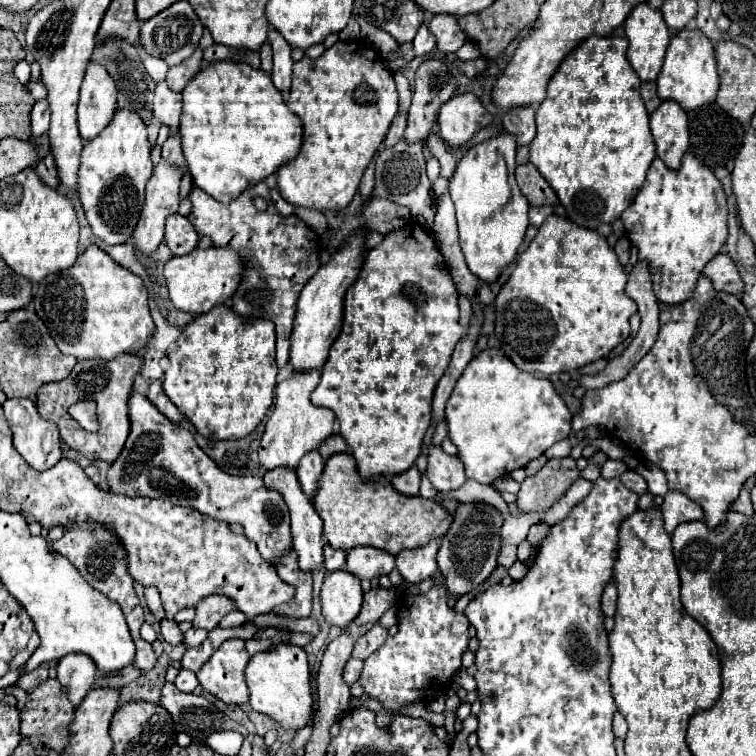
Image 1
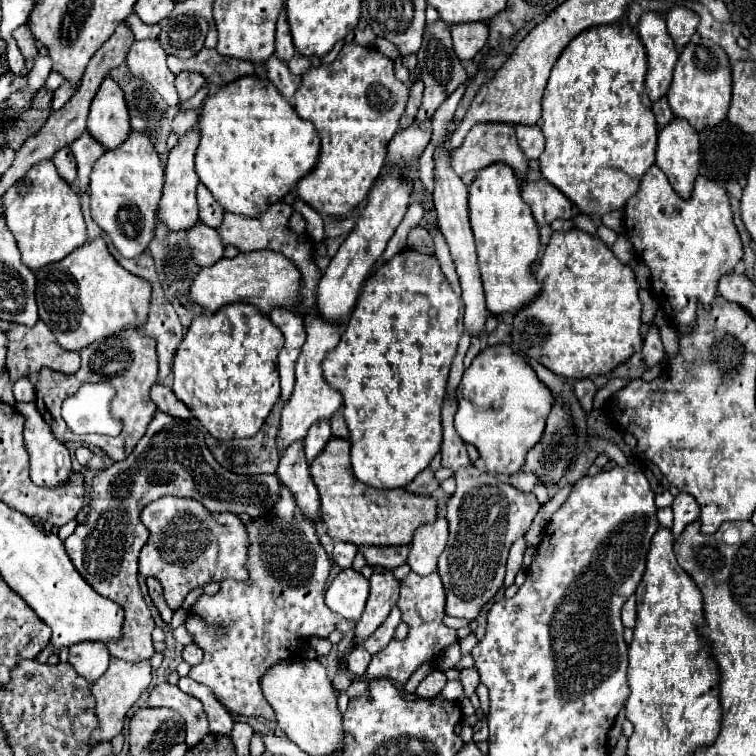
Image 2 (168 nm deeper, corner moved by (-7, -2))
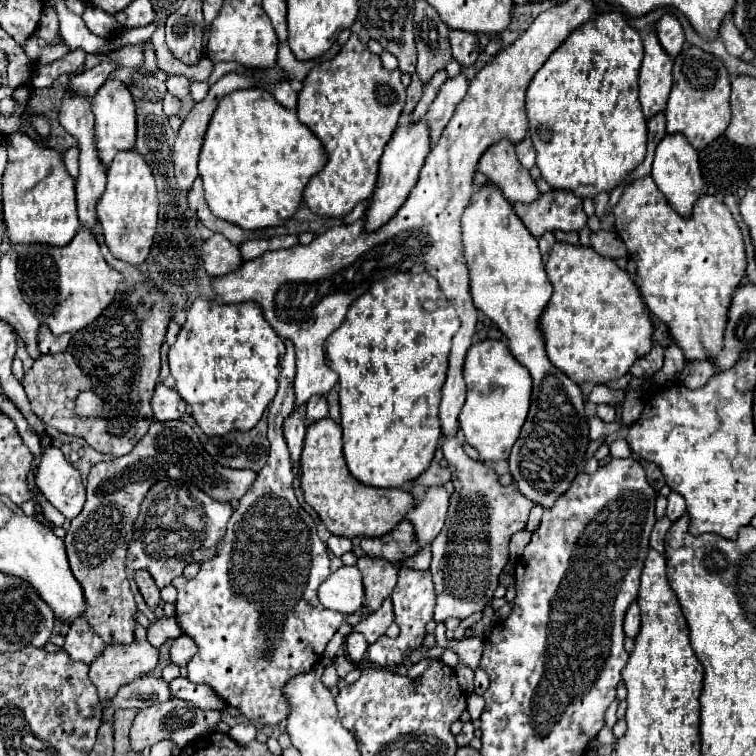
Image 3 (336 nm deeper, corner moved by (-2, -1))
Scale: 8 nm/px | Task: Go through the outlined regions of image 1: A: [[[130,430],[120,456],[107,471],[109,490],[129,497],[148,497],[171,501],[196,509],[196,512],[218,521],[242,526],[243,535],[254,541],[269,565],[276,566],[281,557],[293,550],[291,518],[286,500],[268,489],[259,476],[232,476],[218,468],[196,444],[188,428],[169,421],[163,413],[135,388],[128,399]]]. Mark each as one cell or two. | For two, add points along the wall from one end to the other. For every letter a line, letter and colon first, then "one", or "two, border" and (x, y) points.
A: one

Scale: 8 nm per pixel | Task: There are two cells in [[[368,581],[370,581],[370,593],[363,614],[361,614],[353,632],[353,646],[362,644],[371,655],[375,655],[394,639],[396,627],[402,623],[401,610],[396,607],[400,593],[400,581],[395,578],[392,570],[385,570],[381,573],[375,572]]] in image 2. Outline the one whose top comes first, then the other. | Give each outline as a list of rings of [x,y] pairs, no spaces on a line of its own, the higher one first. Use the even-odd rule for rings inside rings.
[[[392,570],[375,572],[369,577],[370,593],[363,614],[354,630],[353,646],[358,646],[370,638],[379,625],[387,619],[392,607],[395,607],[400,593],[400,581]]]
[[[395,606],[392,607],[387,619],[379,625],[379,628],[371,634],[370,638],[362,642],[362,646],[365,647],[371,655],[379,653],[379,651],[383,650],[384,647],[394,639],[394,633],[399,623],[402,623],[401,610]]]

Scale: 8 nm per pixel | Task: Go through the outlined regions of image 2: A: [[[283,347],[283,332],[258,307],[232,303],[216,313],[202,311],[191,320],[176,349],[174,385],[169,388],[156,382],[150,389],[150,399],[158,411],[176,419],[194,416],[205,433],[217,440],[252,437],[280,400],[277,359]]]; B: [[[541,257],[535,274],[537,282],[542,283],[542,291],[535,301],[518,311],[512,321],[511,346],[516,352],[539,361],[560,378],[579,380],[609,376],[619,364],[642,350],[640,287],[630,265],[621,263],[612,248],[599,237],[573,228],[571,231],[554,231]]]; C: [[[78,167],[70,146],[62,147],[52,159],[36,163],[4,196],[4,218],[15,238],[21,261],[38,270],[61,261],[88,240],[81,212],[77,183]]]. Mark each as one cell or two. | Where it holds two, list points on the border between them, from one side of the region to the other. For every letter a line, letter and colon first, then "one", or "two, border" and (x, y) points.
A: two, border (172, 388), (171, 390), (189, 409), (192, 415)
B: one
C: two, border (52, 159), (55, 169), (68, 182), (74, 185)

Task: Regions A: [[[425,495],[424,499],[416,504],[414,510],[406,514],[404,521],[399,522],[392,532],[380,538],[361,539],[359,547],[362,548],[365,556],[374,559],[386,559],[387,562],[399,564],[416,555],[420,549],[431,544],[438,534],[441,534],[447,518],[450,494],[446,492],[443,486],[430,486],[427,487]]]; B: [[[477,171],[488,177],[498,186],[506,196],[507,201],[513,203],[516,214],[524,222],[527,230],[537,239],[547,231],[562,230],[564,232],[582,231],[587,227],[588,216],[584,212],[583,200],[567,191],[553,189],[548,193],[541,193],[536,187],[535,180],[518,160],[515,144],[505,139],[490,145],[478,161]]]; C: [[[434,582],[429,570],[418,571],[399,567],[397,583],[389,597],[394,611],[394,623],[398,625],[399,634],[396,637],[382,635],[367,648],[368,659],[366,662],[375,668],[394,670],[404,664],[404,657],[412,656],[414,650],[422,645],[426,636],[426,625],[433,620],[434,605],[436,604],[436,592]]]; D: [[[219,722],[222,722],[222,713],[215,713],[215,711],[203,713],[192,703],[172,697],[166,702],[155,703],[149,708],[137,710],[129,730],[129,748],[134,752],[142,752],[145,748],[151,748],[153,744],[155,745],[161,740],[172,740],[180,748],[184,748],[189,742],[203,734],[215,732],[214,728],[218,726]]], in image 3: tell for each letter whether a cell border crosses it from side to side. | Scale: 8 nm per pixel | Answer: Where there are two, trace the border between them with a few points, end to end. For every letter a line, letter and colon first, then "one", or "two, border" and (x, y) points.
A: two, border (405, 519), (413, 527), (414, 542), (419, 549)
B: two, border (541, 193), (531, 201), (515, 201), (513, 203)
C: one
D: one

